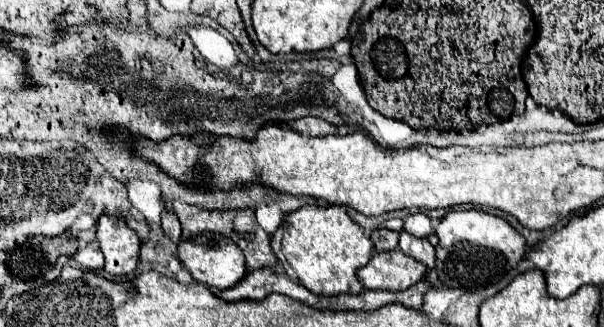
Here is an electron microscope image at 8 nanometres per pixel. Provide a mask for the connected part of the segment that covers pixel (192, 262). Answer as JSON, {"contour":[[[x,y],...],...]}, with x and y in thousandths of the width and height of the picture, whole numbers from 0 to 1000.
{"contour":[[[339,709],[339,716],[326,716],[326,722],[310,728],[310,740],[300,734],[296,789],[300,789],[303,813],[320,838],[323,862],[333,862],[333,869],[343,869],[343,875],[363,881],[363,887],[386,881],[409,838],[406,783],[399,777],[399,758],[386,734],[379,734],[366,716]]]}

